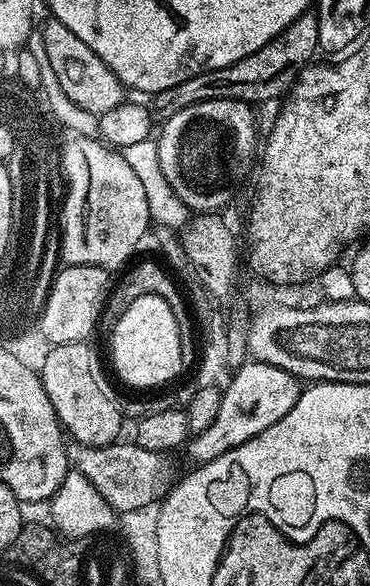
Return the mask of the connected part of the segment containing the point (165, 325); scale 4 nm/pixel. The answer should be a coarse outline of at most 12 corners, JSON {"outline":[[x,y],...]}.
{"outline":[[156,295],[108,334],[120,381],[146,390],[183,373],[179,315]]}

